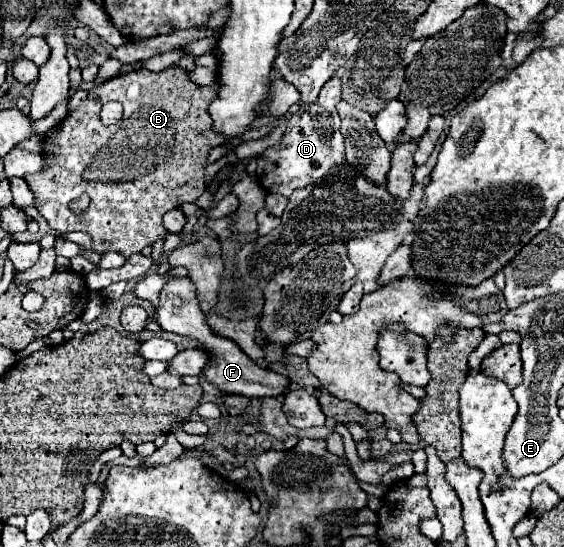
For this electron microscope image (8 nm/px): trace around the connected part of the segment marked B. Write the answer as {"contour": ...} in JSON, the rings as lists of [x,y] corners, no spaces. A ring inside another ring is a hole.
{"contour":[[[177,65],[159,73],[139,69],[109,79],[101,87],[91,89],[89,97],[75,111],[71,111],[65,123],[59,125],[59,129],[55,127],[47,133],[41,151],[47,167],[35,175],[25,177],[37,197],[37,211],[57,233],[81,231],[91,235],[93,249],[97,253],[121,251],[129,257],[139,253],[145,245],[153,245],[157,239],[167,235],[163,227],[163,215],[171,209],[179,209],[185,203],[197,203],[197,199],[203,195],[209,151],[227,141],[225,135],[217,135],[217,131],[213,131],[211,115],[207,115],[207,107],[213,99],[217,99],[217,95],[219,85],[195,85],[189,79],[189,71]],[[107,101],[123,103],[123,117],[109,127],[99,119],[101,105]],[[83,193],[91,197],[91,205],[81,215],[75,215],[69,209],[69,203],[79,199]]]}

